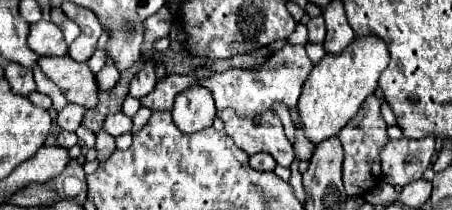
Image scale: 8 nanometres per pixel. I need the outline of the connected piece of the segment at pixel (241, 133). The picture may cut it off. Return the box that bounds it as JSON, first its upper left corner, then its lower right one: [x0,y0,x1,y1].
[217,110,295,166]

